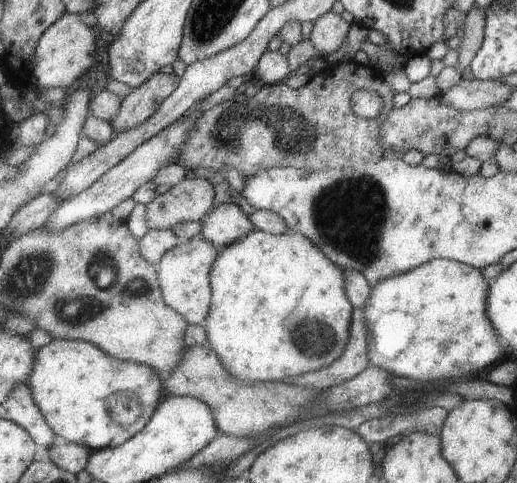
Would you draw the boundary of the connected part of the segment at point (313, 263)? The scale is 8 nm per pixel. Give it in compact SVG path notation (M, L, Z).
M253 230L244 238L235 240L231 245L219 248L215 261L210 269L210 286L212 289L210 308L207 317L199 324L206 331L208 340L216 354L220 357L224 368L233 376L245 381L276 382L284 381L310 371L315 371L337 361L343 354L350 338L351 320L353 319L353 304L345 289L343 270L332 262L314 242L296 231L273 235L263 230Z

